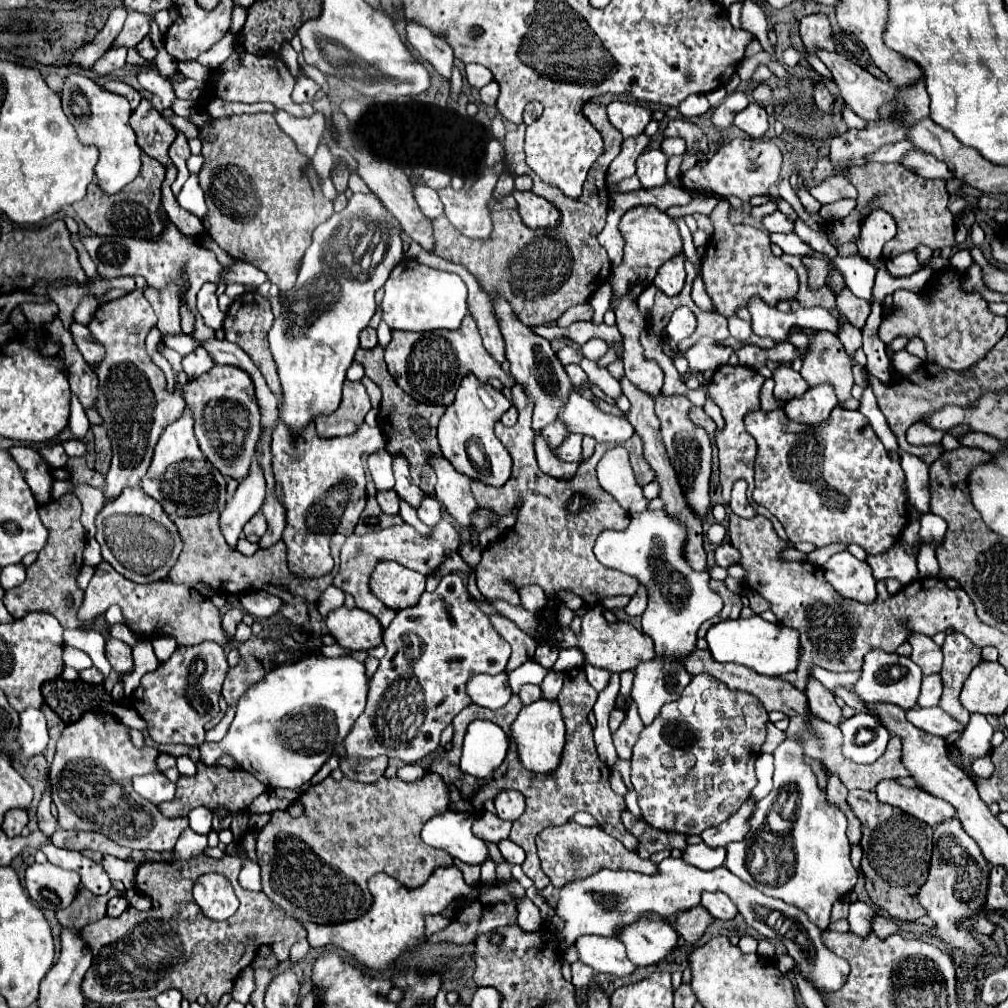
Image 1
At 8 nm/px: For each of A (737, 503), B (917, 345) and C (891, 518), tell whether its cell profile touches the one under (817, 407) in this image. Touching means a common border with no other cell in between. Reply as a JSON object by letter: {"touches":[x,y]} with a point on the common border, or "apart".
{"A":"apart","B":"apart","C":{"touches":[806,424]}}

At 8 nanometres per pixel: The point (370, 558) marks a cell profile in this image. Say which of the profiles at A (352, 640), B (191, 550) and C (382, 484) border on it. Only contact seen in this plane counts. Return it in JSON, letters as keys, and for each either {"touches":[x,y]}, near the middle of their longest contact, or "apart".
{"A":{"touches":[371,614]},"B":{"touches":[334,575]},"C":"apart"}

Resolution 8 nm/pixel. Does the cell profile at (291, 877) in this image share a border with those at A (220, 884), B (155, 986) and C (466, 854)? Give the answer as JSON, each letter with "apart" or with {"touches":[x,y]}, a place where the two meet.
{"A":"apart","B":{"touches":[280,907]},"C":{"touches":[429,844]}}

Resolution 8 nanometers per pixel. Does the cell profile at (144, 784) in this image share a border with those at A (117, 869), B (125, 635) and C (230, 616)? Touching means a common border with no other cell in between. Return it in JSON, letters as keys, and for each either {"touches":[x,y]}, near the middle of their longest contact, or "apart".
{"A":"apart","B":"apart","C":"apart"}

